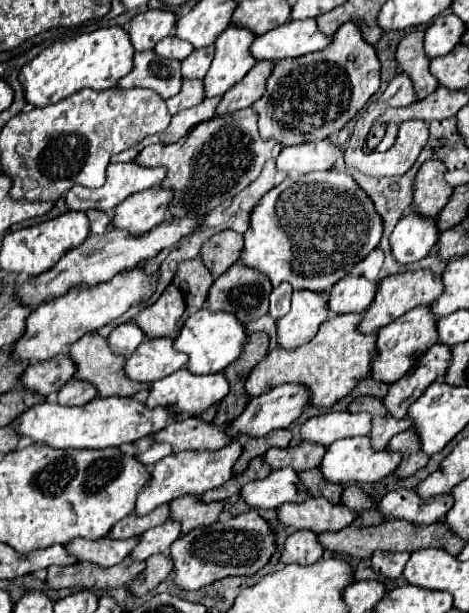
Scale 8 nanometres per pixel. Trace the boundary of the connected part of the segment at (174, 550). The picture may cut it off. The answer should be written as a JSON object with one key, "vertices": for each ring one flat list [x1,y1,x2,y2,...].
{"vertices":[[251,510,225,522,215,522,207,528,195,528,187,536,177,538,171,544,173,582,183,590,199,590,201,586,207,586,225,576,253,576,267,564,273,552,273,528,255,510]]}

